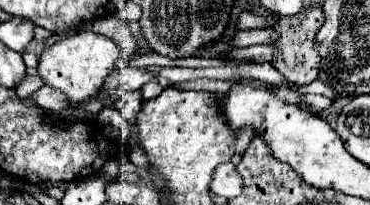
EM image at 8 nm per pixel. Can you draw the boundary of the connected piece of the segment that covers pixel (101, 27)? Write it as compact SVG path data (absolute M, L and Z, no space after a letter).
M101 17L101 19L95 19L95 23L91 21L89 23L91 29L95 29L97 33L103 33L103 35L109 35L117 47L121 49L121 55L119 55L119 61L115 65L115 69L119 67L127 67L129 59L135 55L135 41L133 41L133 35L129 31L129 27L117 19L117 17Z

